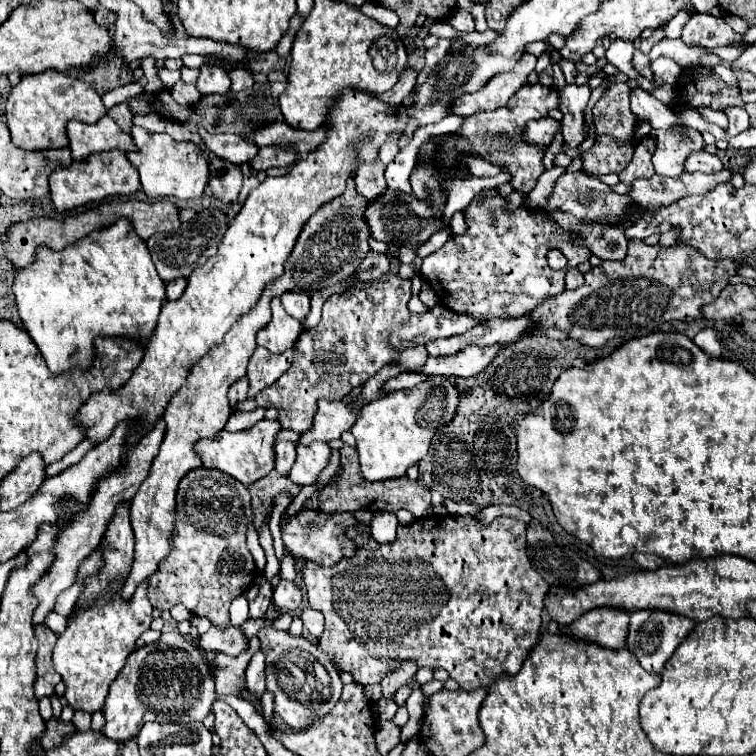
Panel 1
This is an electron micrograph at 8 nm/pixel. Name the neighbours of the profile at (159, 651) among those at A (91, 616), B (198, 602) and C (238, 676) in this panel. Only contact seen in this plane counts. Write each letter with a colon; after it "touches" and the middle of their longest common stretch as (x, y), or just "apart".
A: touches (115, 678)
B: apart
C: touches (214, 682)

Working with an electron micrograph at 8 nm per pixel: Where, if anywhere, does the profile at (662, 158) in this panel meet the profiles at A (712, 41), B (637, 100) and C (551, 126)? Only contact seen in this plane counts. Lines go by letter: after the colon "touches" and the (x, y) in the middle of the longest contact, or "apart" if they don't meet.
A: apart
B: touches (668, 128)
C: apart

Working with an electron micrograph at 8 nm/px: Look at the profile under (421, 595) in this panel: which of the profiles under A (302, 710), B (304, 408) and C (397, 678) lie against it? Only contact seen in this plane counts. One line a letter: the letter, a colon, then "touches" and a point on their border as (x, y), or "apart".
A: touches (326, 656)
B: apart
C: touches (399, 664)

